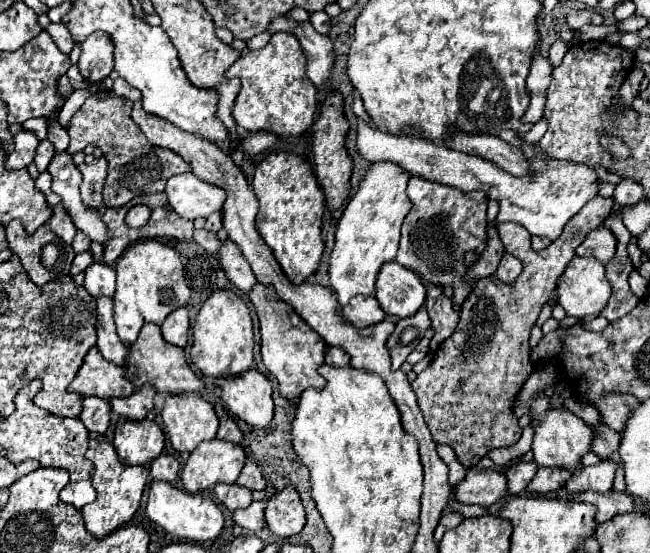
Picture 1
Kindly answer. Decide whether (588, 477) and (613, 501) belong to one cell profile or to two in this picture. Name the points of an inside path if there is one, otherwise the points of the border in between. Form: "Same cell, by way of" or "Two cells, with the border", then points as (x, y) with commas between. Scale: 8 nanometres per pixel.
Two cells, with the border (566, 494), (577, 495), (588, 491), (593, 491), (596, 493), (607, 493), (608, 491), (612, 490)

